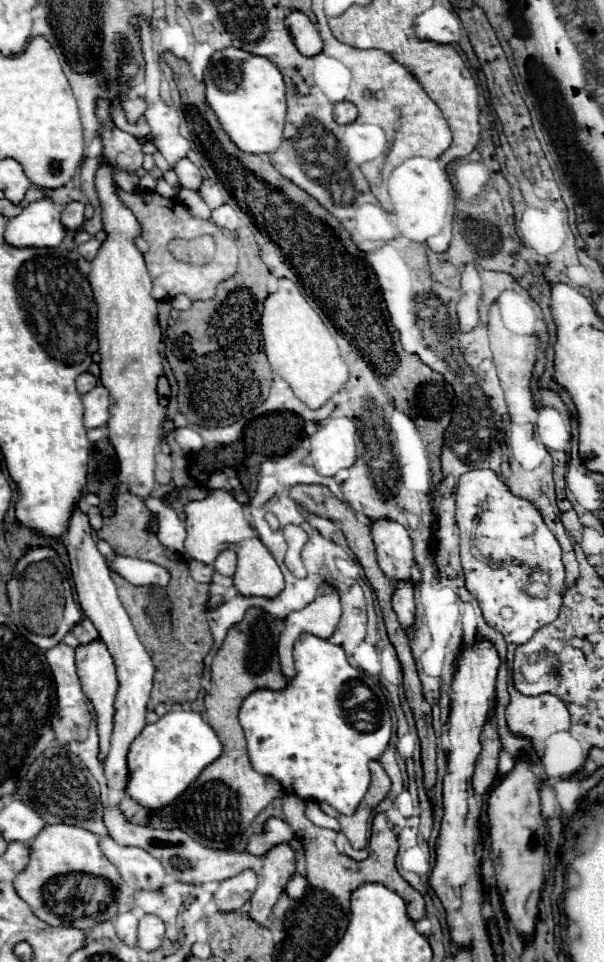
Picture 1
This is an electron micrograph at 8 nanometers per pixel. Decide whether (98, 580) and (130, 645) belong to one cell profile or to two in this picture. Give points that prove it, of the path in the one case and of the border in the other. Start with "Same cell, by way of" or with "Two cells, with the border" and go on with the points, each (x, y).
Same cell, by way of (117, 611)

